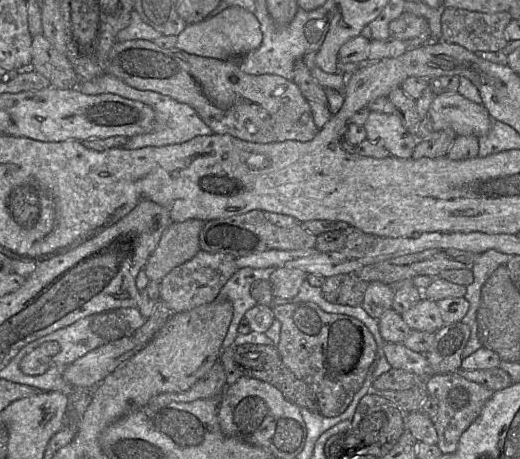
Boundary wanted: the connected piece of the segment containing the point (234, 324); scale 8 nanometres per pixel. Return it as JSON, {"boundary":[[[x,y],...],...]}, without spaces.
{"boundary":[[[275,267],[238,269],[221,288],[214,301],[229,301],[233,306],[233,316],[222,342],[222,351],[234,346],[234,340],[238,335],[238,326],[244,318],[245,312],[257,305],[250,293],[253,283],[268,280],[276,269]]]}

